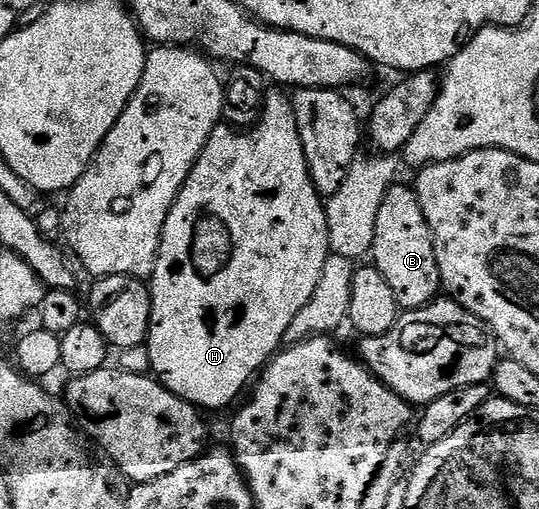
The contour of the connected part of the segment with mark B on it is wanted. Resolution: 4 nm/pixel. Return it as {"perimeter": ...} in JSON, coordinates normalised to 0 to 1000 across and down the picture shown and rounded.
{"perimeter":[[[738,356],[725,371],[718,371],[718,387],[711,387],[711,403],[703,403],[688,517],[703,528],[703,536],[711,536],[718,560],[725,560],[725,576],[733,576],[738,605],[768,611],[813,585],[820,560],[811,519],[811,481],[792,442],[792,426],[785,426],[772,373],[764,365],[750,367],[748,360]]]}

